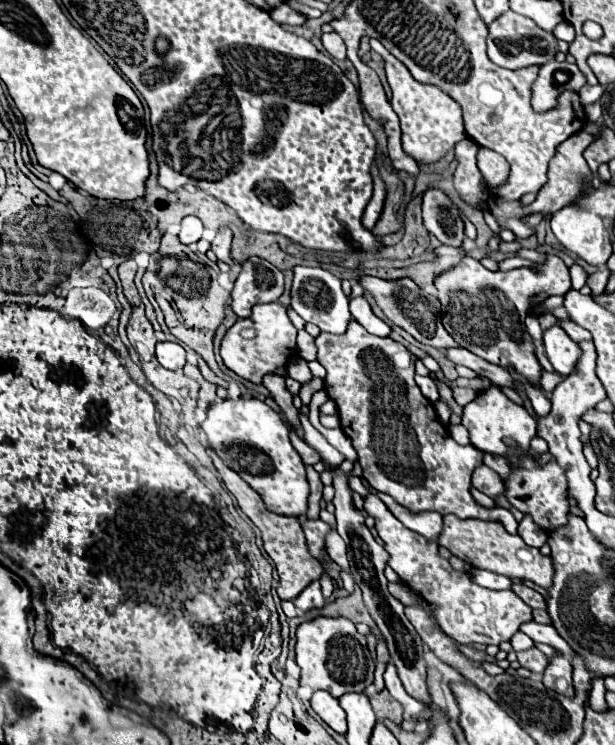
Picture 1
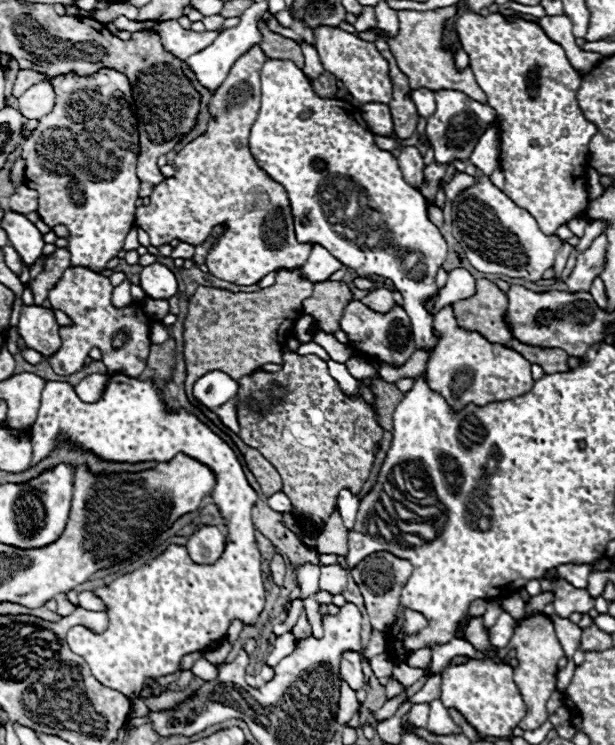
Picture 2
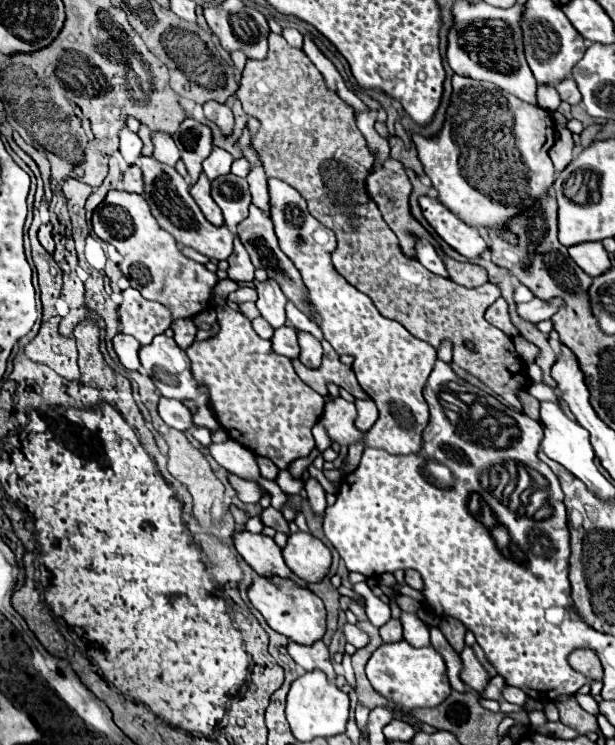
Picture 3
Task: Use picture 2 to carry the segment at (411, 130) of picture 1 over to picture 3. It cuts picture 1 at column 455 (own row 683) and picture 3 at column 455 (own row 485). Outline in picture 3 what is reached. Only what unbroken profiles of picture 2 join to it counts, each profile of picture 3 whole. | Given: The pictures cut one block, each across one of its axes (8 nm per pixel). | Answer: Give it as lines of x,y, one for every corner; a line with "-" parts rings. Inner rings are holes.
422,196
420,198
422,214
432,224
436,234
448,242
454,250
458,250
466,258
478,258
484,250
488,250
488,242
468,224
464,224
458,216
454,216
444,204
436,198

